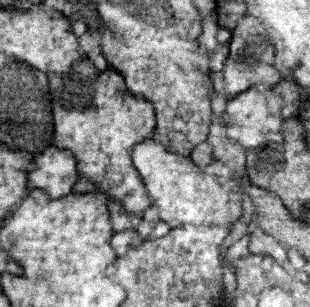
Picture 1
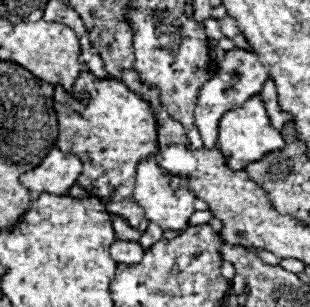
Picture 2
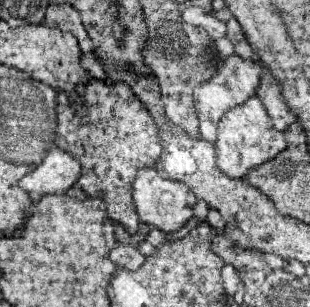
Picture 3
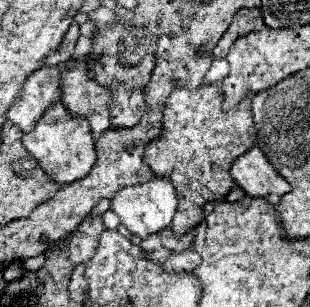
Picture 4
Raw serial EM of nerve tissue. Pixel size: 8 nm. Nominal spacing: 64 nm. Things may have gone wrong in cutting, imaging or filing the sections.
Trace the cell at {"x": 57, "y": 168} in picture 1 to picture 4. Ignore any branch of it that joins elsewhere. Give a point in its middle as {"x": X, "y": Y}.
{"x": 251, "y": 172}

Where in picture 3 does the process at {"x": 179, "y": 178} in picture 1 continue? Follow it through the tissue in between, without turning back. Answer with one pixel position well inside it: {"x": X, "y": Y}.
{"x": 167, "y": 205}

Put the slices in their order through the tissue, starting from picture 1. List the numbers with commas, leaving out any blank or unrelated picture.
1, 2, 3, 4

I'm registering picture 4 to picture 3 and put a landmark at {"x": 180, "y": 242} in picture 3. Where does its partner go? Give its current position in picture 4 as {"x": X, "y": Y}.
{"x": 129, "y": 242}

